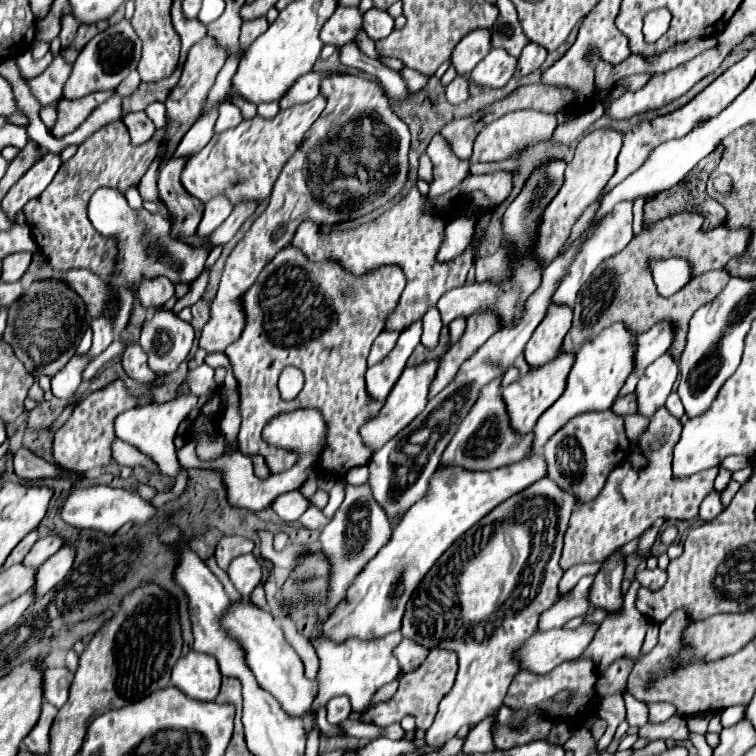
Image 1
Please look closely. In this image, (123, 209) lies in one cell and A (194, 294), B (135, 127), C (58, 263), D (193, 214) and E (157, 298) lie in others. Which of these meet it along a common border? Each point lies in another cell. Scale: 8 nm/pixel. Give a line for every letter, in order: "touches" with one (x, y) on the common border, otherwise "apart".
A: touches (198, 278)
B: apart
C: touches (95, 227)
D: touches (170, 229)
E: touches (156, 278)

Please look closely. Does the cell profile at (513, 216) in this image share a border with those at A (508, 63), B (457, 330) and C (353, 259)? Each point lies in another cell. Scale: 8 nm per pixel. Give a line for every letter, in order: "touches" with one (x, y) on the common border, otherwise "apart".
A: apart
B: touches (456, 318)
C: touches (447, 291)

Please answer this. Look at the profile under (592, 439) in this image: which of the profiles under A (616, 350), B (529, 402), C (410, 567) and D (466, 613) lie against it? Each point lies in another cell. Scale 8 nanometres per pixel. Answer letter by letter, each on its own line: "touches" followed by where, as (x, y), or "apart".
A: touches (575, 416)
B: apart
C: touches (545, 462)
D: touches (563, 489)

